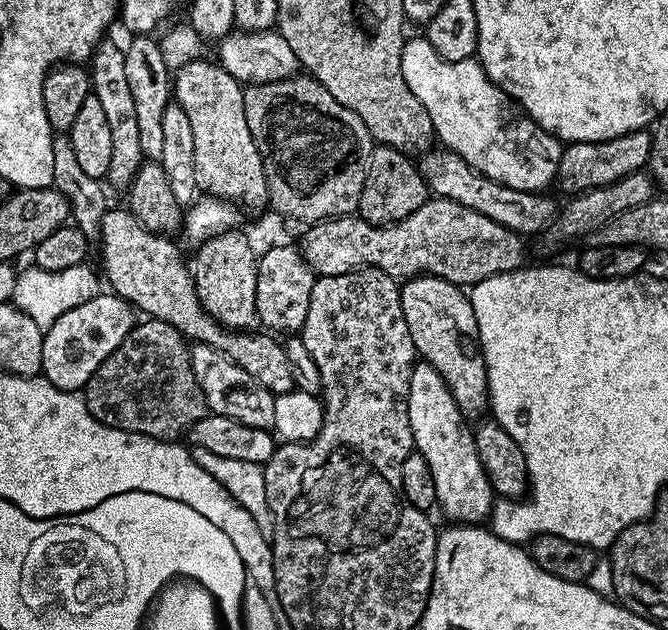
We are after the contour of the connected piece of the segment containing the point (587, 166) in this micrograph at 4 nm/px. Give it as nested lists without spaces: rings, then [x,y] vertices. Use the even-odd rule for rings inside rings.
[[[641,130],[602,142],[569,143],[565,147],[556,171],[558,185],[560,184],[561,190],[568,192],[567,194],[579,194],[647,169],[651,141],[652,132]]]

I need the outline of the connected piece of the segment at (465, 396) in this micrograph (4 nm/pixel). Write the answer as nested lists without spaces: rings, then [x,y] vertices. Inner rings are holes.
[[[422,275],[411,277],[401,285],[400,301],[417,355],[442,374],[465,418],[483,417],[490,404],[488,367],[480,349],[478,322],[474,318],[469,293],[459,284],[451,284],[437,276]]]

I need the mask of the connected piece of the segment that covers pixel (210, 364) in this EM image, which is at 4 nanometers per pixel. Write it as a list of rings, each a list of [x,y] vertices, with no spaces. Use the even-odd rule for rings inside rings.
[[[196,342],[191,345],[190,351],[194,378],[198,378],[198,386],[202,386],[211,415],[234,418],[234,422],[246,422],[246,426],[274,429],[276,397],[270,390],[266,390],[266,386],[254,382],[254,378],[250,378],[242,366],[221,354],[217,348]]]

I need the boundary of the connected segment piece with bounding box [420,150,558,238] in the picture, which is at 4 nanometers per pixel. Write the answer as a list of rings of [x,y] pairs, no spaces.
[[[439,150],[427,151],[420,161],[420,169],[428,183],[429,191],[437,197],[453,200],[470,210],[478,210],[478,214],[486,214],[486,218],[494,218],[502,226],[514,230],[525,238],[536,236],[539,232],[547,233],[556,221],[558,204],[548,194],[523,192],[510,186],[502,186],[490,178],[486,178],[474,166],[470,166],[457,152]]]

